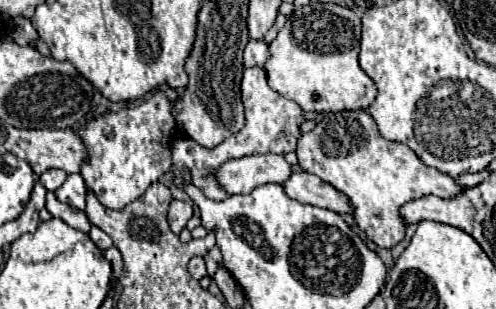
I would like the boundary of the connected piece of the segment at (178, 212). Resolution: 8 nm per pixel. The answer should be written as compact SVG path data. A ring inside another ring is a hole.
M173 200L171 202L171 208L169 208L169 226L175 234L179 234L185 224L189 222L189 218L193 216L193 208L191 204L183 202L183 200Z

